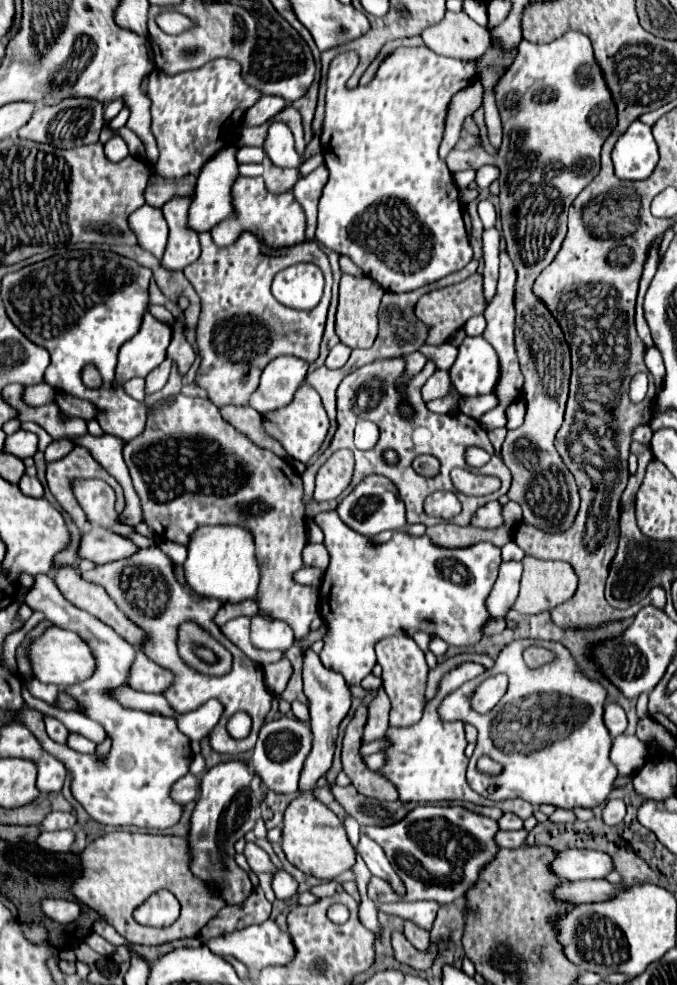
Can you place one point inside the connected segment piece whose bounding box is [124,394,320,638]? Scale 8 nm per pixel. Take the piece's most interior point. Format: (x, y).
(178, 464)

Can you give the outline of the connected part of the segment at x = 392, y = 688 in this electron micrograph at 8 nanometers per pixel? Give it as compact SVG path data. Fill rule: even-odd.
M388 636L376 644L378 664L382 666L382 680L384 690L392 702L390 710L390 726L392 728L406 728L416 724L422 718L422 710L426 706L424 690L428 680L428 664L424 652L410 636Z

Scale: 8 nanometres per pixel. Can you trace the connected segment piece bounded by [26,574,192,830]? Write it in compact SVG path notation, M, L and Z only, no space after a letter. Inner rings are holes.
M48 574L34 576L34 584L26 594L26 604L32 610L44 612L44 616L60 628L84 632L84 636L88 636L88 642L92 644L92 652L96 652L96 676L92 676L92 680L74 684L64 692L78 702L80 714L100 722L106 734L110 736L112 748L108 752L106 762L98 762L90 754L72 752L68 746L58 746L50 738L48 744L44 744L44 750L62 760L72 772L74 798L100 824L158 830L174 826L182 818L184 806L170 798L170 790L172 784L190 770L190 740L178 730L178 722L174 718L126 708L112 696L112 690L128 686L128 674L134 664L136 650L112 628L100 624L100 620L96 620L92 614L80 612L80 608L68 604L68 600L64 600L62 592L56 588L56 582Z

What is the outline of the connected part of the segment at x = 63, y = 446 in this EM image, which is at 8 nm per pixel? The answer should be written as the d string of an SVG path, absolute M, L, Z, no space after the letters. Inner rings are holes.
M62 438L62 440L54 440L54 442L46 448L46 462L54 462L54 460L66 456L66 454L72 450L72 446L74 446L74 444L68 442L66 438Z

